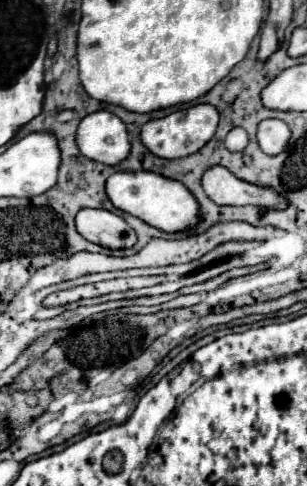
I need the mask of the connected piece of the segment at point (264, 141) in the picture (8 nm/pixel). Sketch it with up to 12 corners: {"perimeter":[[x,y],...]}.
{"perimeter":[[268,119],[258,125],[258,145],[278,155],[290,141],[284,121]]}

